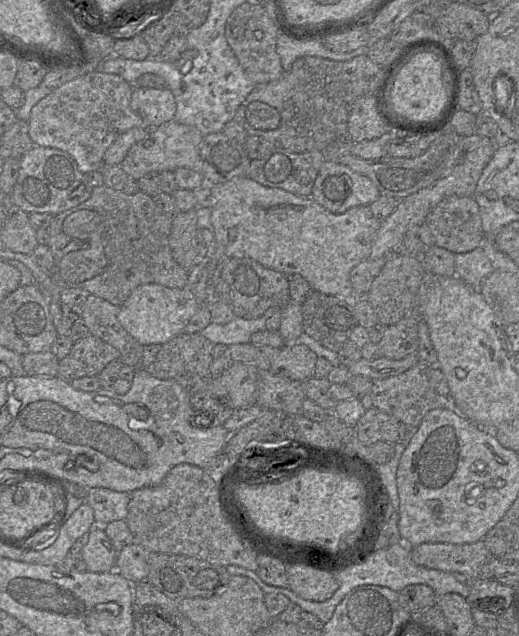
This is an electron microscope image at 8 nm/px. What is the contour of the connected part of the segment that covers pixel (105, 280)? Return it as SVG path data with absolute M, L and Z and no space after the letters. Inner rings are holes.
M106 185L94 187L85 202L55 215L51 221L48 246L54 263L49 276L60 289L85 289L115 306L123 305L137 287L145 284L182 289L187 285L189 271L174 260L171 252L172 217L161 211L153 197L142 191L128 195Z

